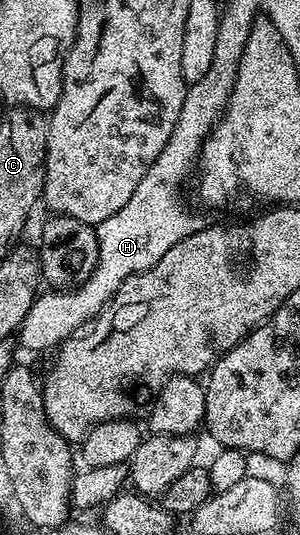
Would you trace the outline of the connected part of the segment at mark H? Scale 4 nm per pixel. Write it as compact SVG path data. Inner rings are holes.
M217 46L205 78L188 87L185 102L181 102L177 126L173 126L173 134L165 150L157 154L157 162L153 162L145 178L137 182L133 198L129 198L129 202L125 202L117 214L105 218L95 228L95 237L99 240L99 260L91 275L74 290L51 290L48 291L48 296L40 295L31 304L29 314L25 314L17 329L17 344L22 351L24 348L27 352L50 353L64 340L72 339L80 329L90 325L104 311L105 305L113 298L121 282L125 282L125 278L157 266L157 262L161 262L161 258L165 258L165 254L169 254L177 242L205 227L205 220L197 213L190 212L185 205L179 204L179 191L182 190L187 175L196 171L207 133L215 127L216 120L227 107L227 98L235 85L238 69L239 60L227 58L225 52L221 52Z

